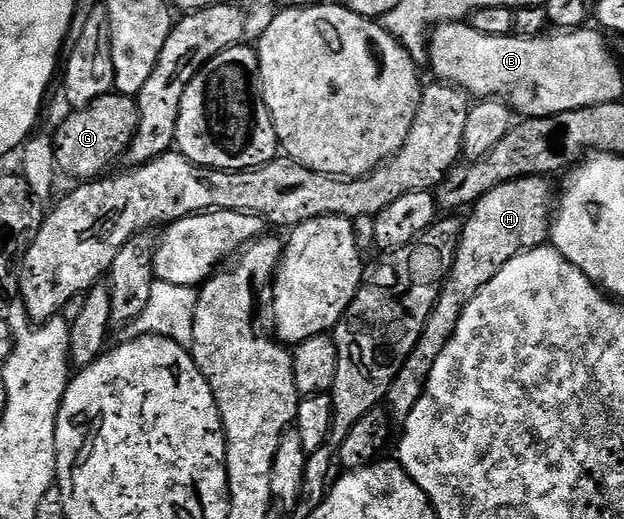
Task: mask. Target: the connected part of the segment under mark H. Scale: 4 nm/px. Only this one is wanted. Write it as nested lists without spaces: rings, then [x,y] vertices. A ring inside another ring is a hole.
[[[521,176],[519,180],[504,182],[488,190],[484,198],[469,209],[470,217],[465,217],[454,265],[442,284],[436,306],[432,306],[432,314],[428,314],[420,342],[412,346],[412,354],[408,354],[404,366],[400,366],[400,374],[396,374],[396,382],[392,382],[386,395],[384,404],[391,421],[405,422],[414,409],[414,403],[422,397],[432,366],[440,350],[444,350],[452,338],[466,304],[472,302],[479,290],[492,282],[492,278],[496,278],[496,274],[505,264],[512,262],[512,258],[547,243],[552,223],[550,182],[545,176]]]

